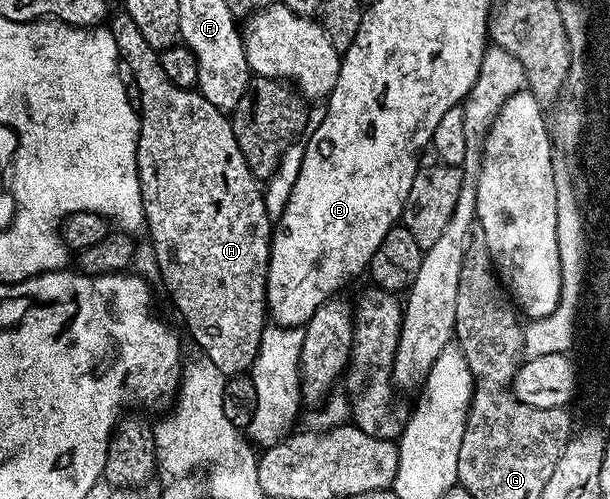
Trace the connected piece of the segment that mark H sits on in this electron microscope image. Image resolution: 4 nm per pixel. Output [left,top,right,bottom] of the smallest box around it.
[118,41,272,377]

